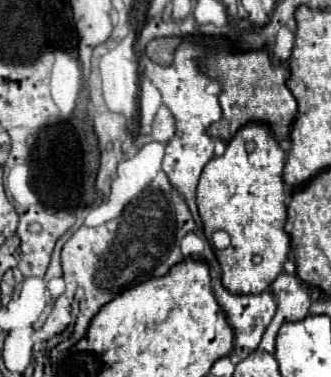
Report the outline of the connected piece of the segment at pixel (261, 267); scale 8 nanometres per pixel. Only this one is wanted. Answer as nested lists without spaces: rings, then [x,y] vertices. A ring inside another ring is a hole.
[[[248,122],[236,136],[228,142],[226,152],[222,156],[212,158],[200,176],[198,182],[198,212],[204,224],[206,238],[212,236],[214,230],[226,230],[232,238],[232,244],[226,250],[216,250],[216,258],[222,268],[222,284],[232,294],[260,294],[270,288],[276,276],[282,274],[284,262],[288,260],[290,252],[290,236],[284,230],[286,224],[286,194],[284,194],[284,180],[282,168],[286,162],[286,152],[280,148],[268,124],[262,122]],[[254,142],[254,148],[248,150],[246,144]]]

